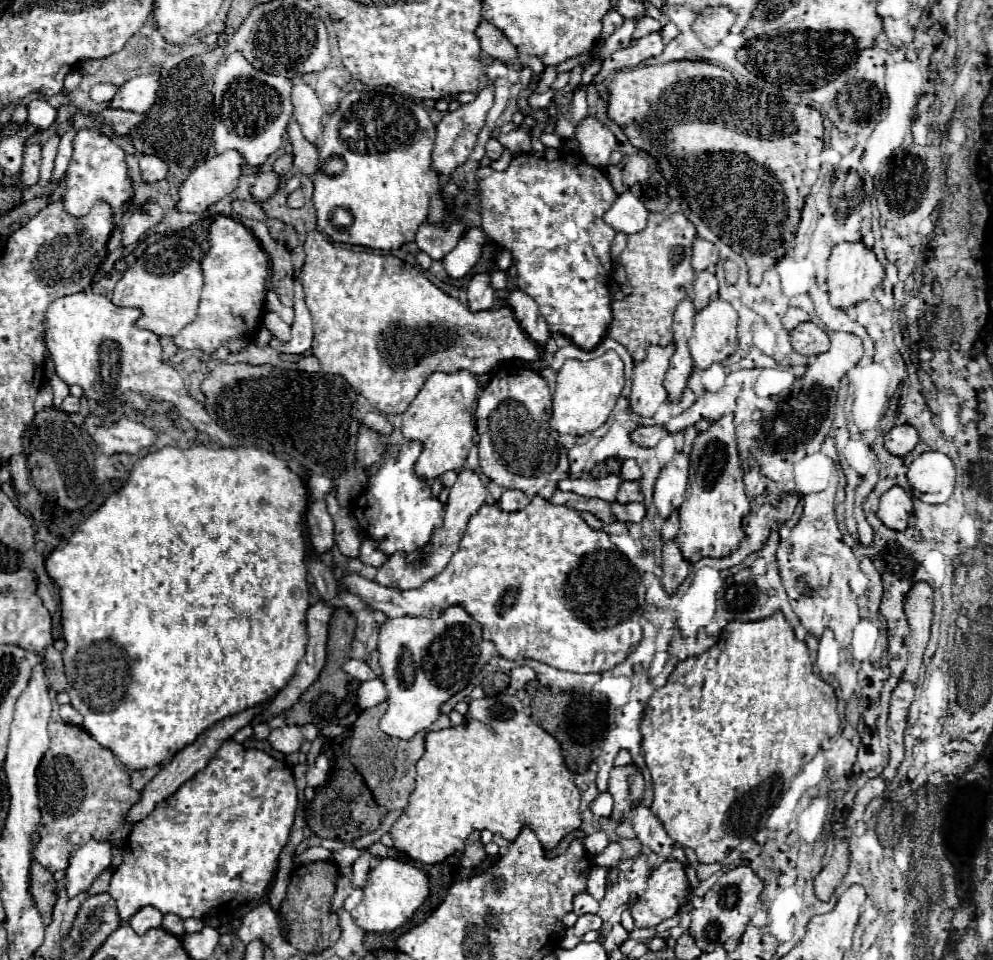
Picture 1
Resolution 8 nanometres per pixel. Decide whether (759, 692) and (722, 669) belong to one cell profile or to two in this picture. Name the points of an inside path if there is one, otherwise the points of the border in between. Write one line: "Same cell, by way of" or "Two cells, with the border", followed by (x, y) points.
Same cell, by way of (751, 690), (732, 669)

